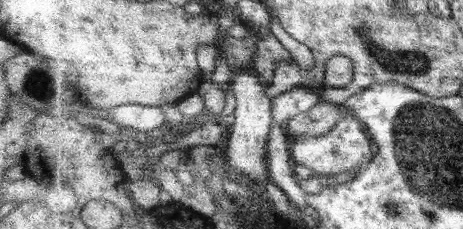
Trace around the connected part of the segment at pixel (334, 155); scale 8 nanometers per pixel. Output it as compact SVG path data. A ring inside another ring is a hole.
M343 108L339 124L331 132L323 136L297 136L291 146L292 160L303 166L308 166L316 175L331 176L351 171L363 171L373 160L373 141L367 127Z

